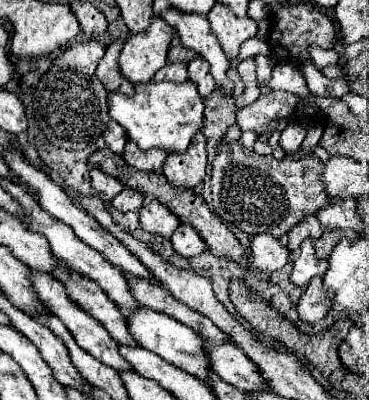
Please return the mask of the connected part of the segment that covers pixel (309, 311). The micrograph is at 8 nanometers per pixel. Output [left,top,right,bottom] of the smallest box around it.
[297,277,329,323]

